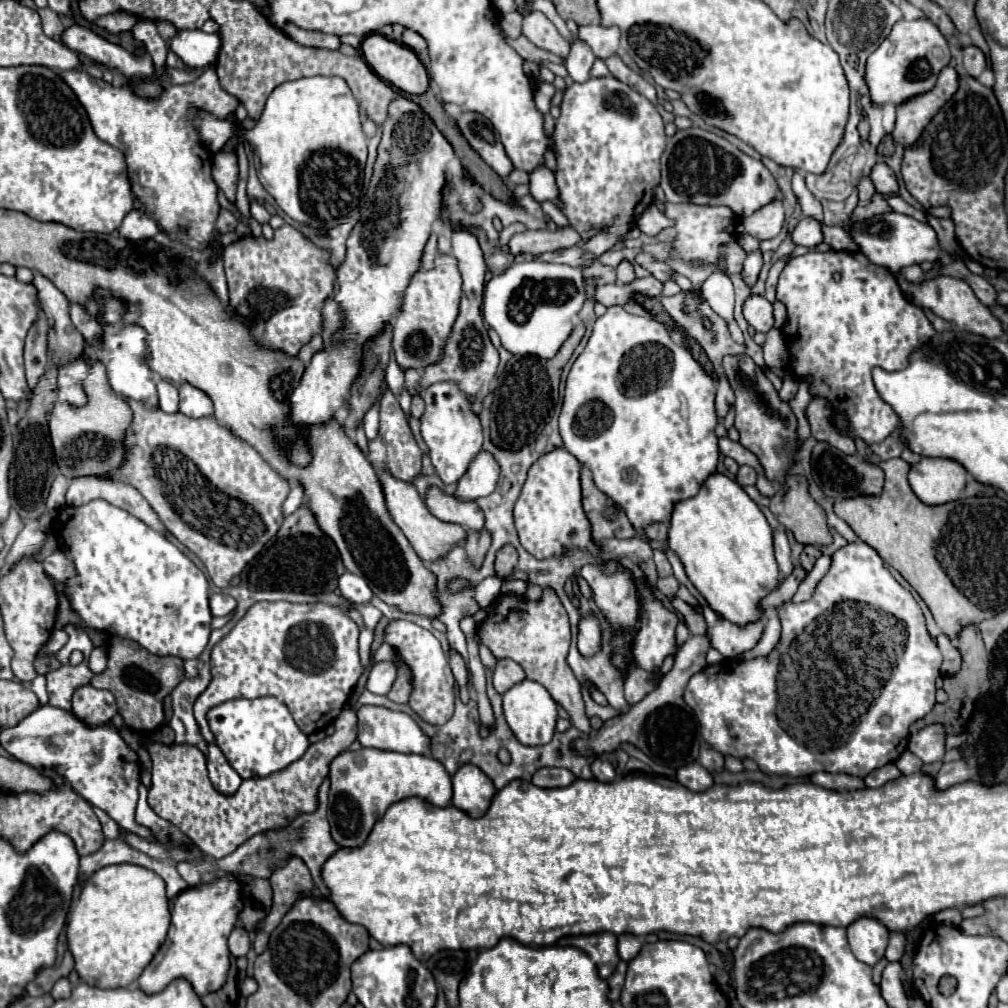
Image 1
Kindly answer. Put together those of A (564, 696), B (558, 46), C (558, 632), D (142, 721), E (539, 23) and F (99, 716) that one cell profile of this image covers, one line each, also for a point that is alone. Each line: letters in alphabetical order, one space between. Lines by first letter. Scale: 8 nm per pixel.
A C
B E
D
F

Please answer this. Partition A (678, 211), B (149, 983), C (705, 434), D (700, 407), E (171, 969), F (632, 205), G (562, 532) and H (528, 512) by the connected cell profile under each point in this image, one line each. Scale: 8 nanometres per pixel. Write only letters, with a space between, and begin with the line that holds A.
A
B E
C D
F
G H

